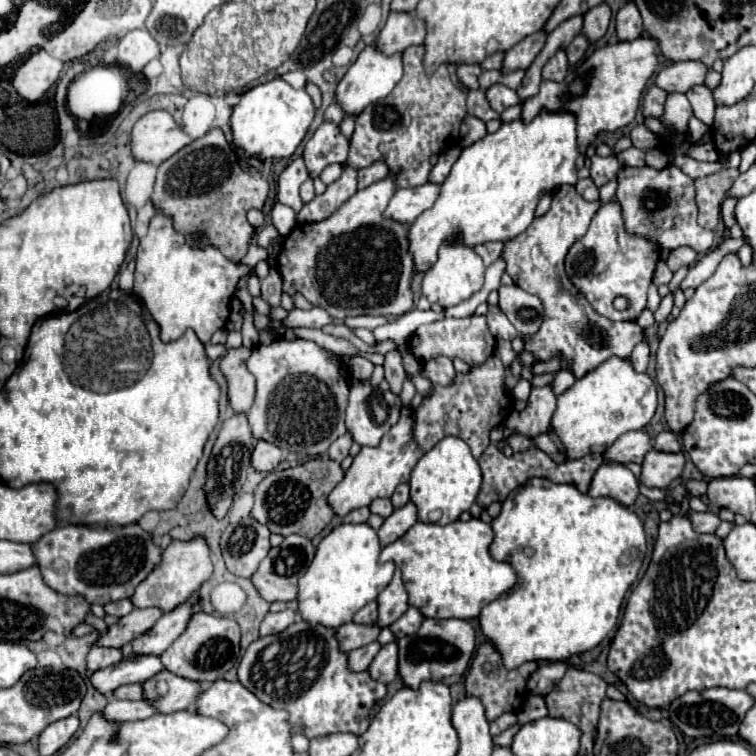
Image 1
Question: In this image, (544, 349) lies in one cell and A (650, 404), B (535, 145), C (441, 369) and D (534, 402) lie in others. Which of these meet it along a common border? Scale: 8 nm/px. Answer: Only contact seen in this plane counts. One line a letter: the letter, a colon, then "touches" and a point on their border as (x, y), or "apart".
A: touches (602, 362)
B: touches (520, 232)
C: apart
D: apart

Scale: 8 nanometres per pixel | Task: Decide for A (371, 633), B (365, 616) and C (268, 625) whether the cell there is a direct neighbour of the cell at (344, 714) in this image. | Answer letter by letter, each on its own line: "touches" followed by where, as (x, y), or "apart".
A: touches (338, 642)
B: apart
C: touches (282, 630)

